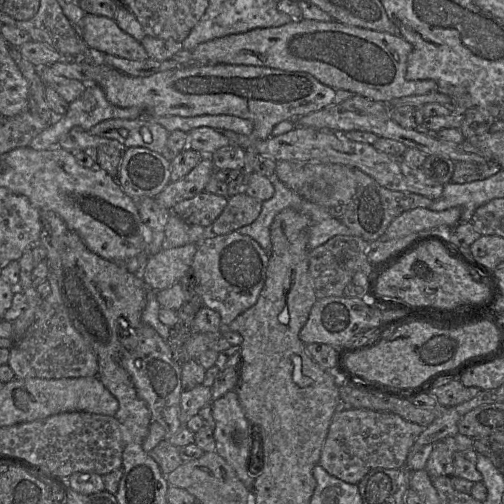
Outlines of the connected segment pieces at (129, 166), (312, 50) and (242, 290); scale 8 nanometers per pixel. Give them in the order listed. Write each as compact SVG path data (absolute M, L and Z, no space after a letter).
M126 147L116 180L133 199L157 198L171 182L170 157L144 147Z
M295 19L280 27L256 28L199 44L191 53L198 64L264 66L304 72L337 90L350 91L377 102L437 91L434 80L407 80L408 57L413 46L402 36L378 32L338 21Z
M238 230L228 234L208 234L199 244L191 273L196 279L203 305L218 312L223 326L229 326L258 300L266 280L269 252Z

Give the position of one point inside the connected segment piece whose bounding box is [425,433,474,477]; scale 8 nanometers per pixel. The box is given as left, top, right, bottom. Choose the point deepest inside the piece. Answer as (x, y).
(440, 462)

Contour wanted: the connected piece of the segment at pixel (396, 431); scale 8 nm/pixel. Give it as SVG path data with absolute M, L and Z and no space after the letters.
M340 407L330 423L318 465L350 484L358 484L374 468L402 469L424 428L392 412Z

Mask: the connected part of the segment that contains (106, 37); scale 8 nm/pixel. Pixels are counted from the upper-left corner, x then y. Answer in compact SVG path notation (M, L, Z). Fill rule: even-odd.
M86 14L81 37L95 54L110 54L130 60L148 59L142 43L123 31L112 18Z

